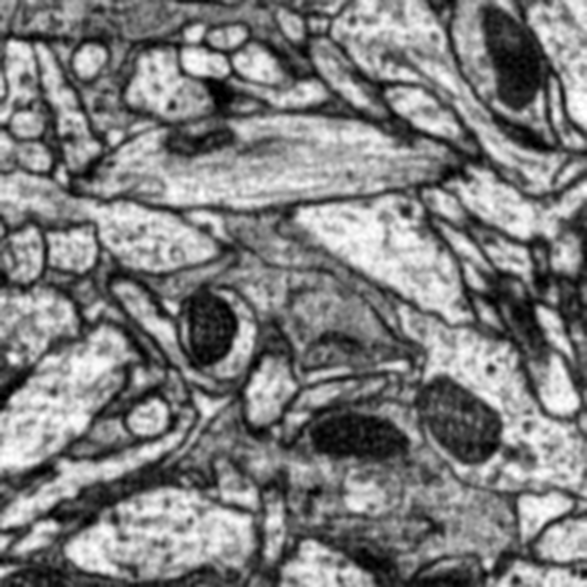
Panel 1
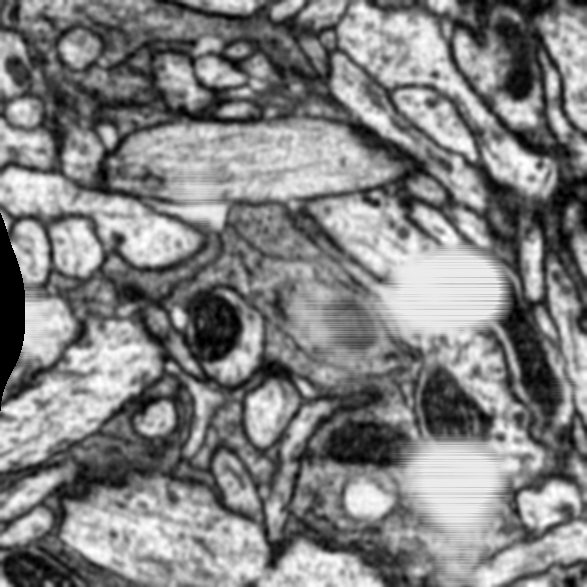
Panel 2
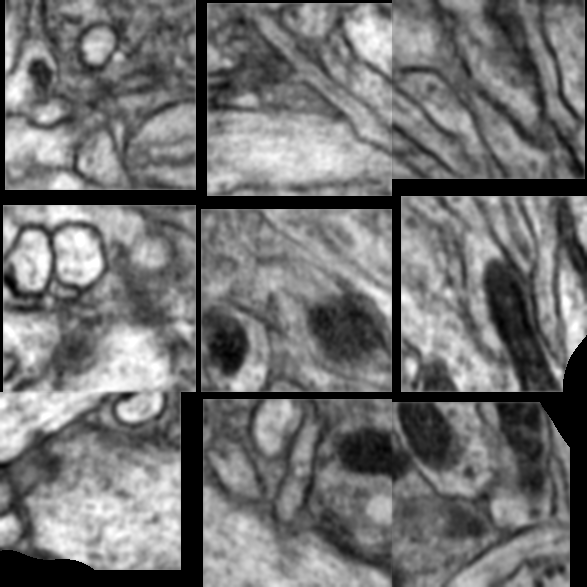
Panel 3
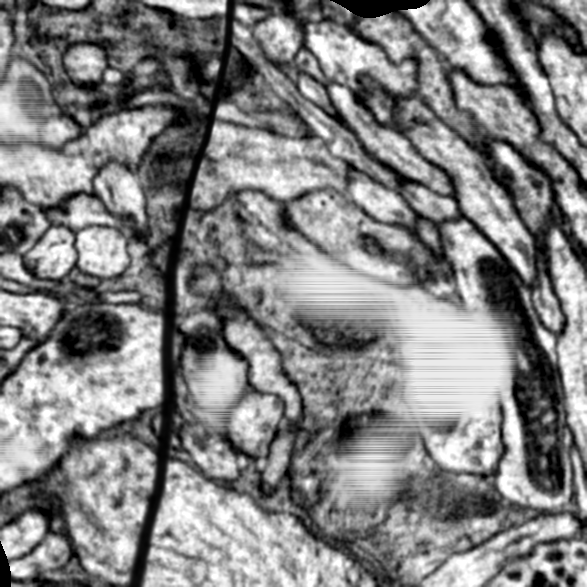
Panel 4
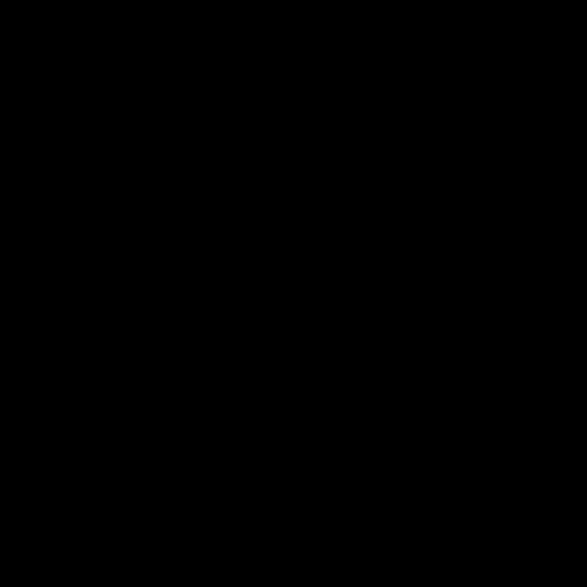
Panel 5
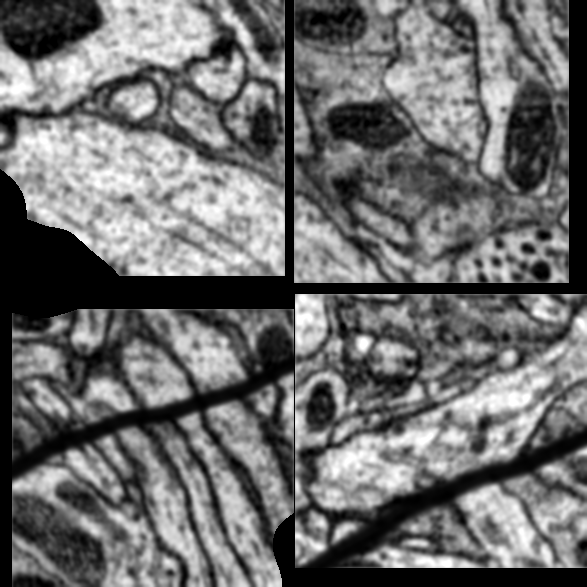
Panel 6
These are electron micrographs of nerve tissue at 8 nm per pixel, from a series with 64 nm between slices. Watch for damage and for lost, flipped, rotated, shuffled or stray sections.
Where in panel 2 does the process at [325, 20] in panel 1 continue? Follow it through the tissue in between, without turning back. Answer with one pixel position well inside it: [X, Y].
[327, 38]

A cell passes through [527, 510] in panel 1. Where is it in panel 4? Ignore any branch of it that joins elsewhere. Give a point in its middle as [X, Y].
[535, 473]

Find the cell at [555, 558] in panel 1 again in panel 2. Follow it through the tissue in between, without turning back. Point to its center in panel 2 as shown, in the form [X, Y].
[577, 541]

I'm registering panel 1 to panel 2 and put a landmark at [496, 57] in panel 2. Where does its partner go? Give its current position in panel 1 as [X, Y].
[496, 62]

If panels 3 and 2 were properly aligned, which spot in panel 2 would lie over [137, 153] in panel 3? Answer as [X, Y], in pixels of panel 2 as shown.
[135, 165]

